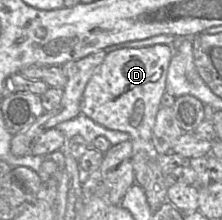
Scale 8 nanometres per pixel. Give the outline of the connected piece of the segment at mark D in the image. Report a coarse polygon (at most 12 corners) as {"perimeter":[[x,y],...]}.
{"perimeter":[[168,45],[108,53],[81,114],[130,135],[138,185],[158,154],[152,131]]}

